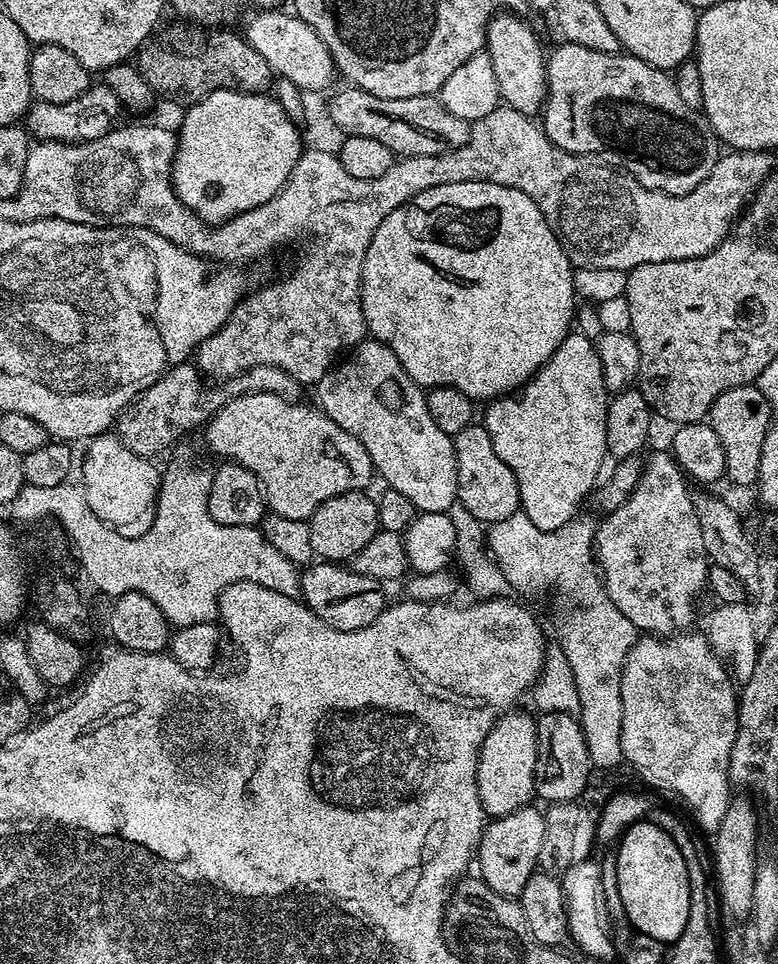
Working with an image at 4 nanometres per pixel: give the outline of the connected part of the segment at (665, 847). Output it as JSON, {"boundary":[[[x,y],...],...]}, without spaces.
{"boundary":[[[651,822],[627,825],[620,838],[620,849],[615,849],[614,855],[617,860],[618,891],[627,923],[632,928],[636,927],[637,933],[659,940],[661,945],[671,945],[682,930],[686,930],[686,918],[690,914],[690,882],[687,880],[686,862],[671,834]]]}

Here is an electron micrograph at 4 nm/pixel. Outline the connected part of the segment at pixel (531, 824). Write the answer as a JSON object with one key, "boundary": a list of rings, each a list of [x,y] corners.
{"boundary":[[[525,806],[505,816],[489,819],[480,833],[478,864],[484,875],[487,887],[499,896],[519,897],[522,886],[538,868],[538,854],[542,850],[544,833],[544,812],[541,809]]]}

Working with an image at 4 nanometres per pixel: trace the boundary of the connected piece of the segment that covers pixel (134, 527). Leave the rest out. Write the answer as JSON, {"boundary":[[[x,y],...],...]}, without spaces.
{"boundary":[[[115,434],[94,436],[87,441],[85,448],[88,449],[84,452],[84,465],[81,468],[79,465],[78,472],[84,475],[82,487],[90,510],[103,524],[113,528],[115,532],[122,534],[128,540],[146,534],[156,517],[156,493],[160,490],[161,477],[158,468],[156,472],[155,466],[152,465],[153,461],[149,457],[134,454],[134,450],[127,448]]]}

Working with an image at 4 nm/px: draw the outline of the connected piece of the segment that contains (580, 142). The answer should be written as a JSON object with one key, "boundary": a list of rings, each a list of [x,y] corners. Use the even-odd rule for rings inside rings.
{"boundary":[[[560,42],[553,52],[547,53],[546,67],[548,99],[542,109],[542,127],[550,142],[562,150],[581,154],[611,153],[639,184],[668,196],[693,192],[710,170],[714,170],[722,155],[721,141],[717,140],[703,111],[682,102],[675,79],[665,69],[650,66],[636,56],[599,52],[567,42]]]}

